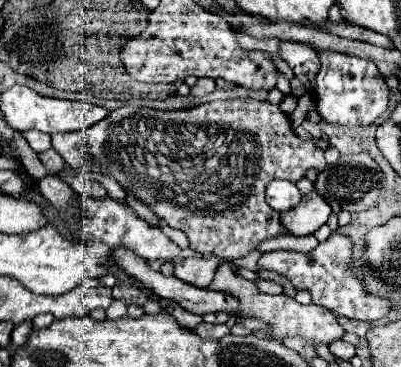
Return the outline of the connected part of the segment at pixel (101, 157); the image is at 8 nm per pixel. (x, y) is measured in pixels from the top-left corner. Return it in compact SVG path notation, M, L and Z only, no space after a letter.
M254 98L216 100L172 112L124 106L86 130L52 136L52 144L68 166L110 174L124 190L132 190L172 228L188 236L190 250L202 256L216 254L222 260L244 258L258 250L260 242L274 236L288 236L280 214L264 200L264 190L270 180L298 182L304 178L306 170L322 170L326 166L324 150L320 150L314 140L300 140L290 126L290 118L276 104Z

